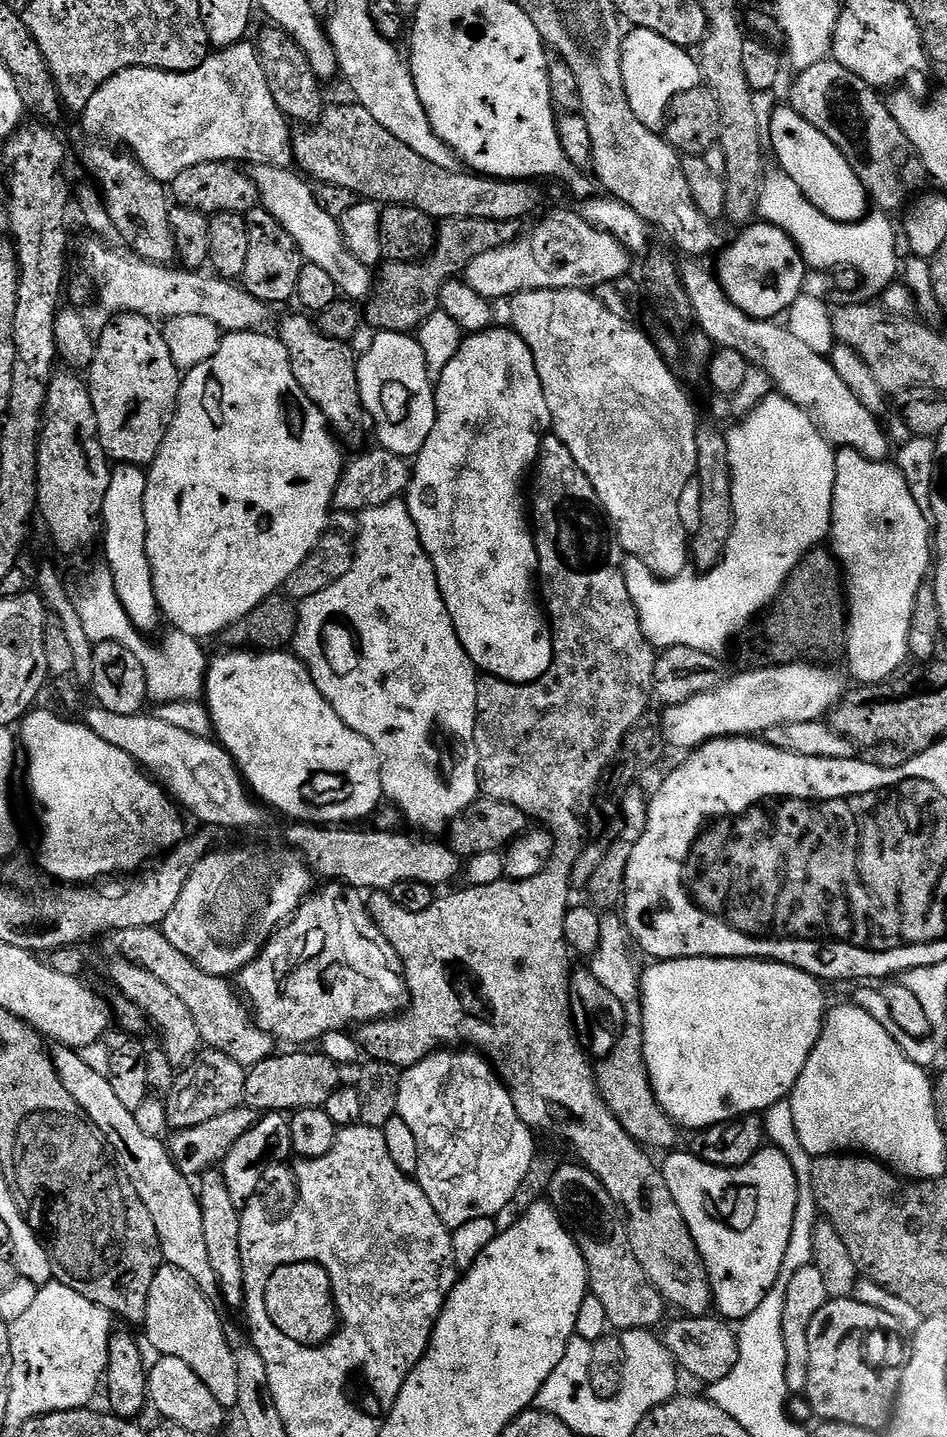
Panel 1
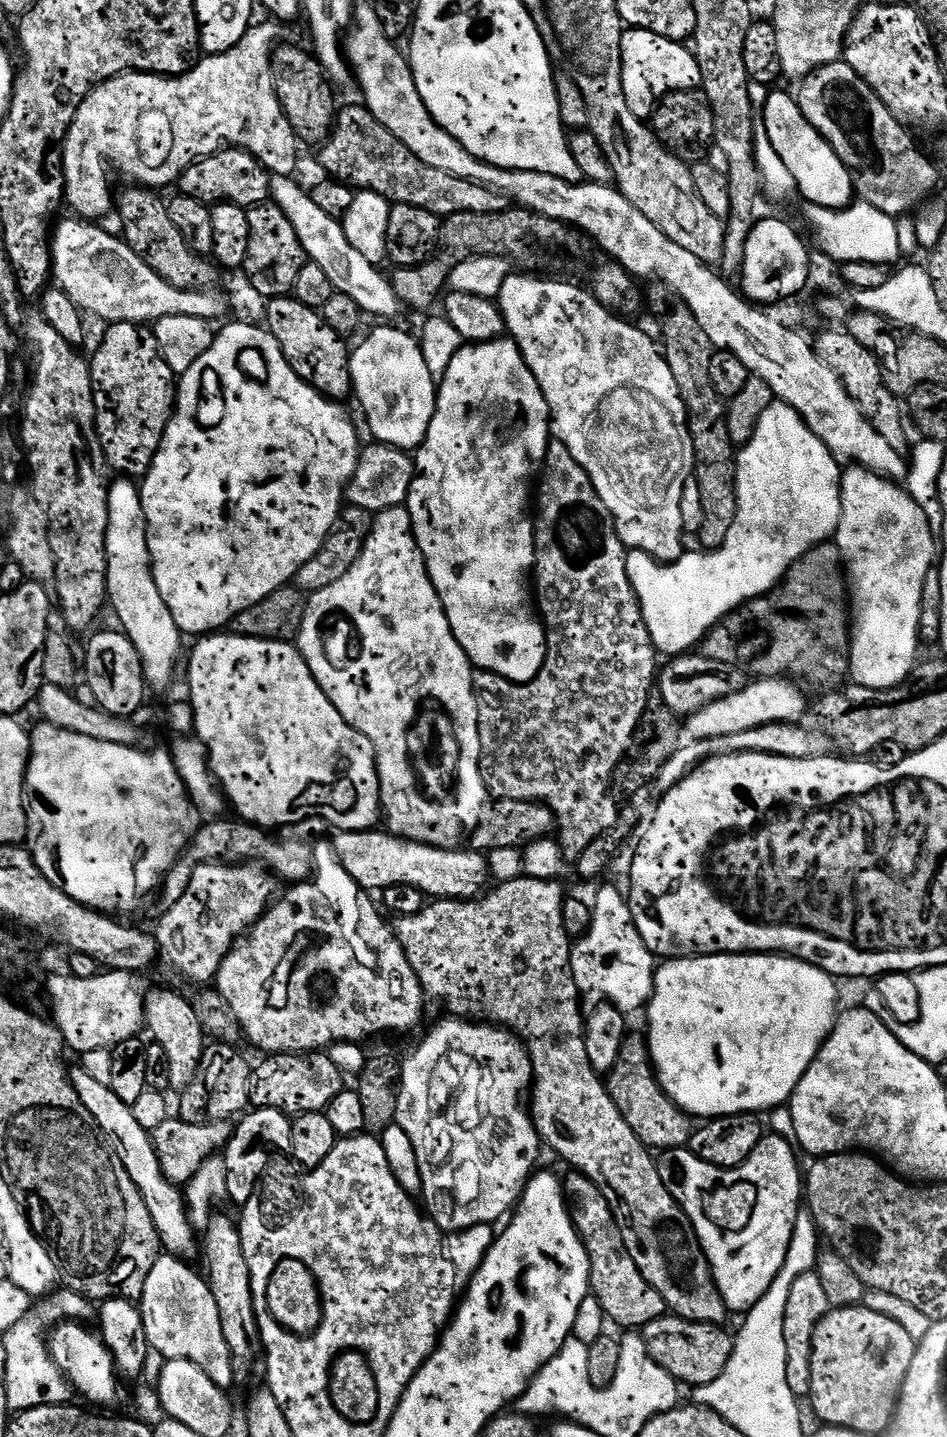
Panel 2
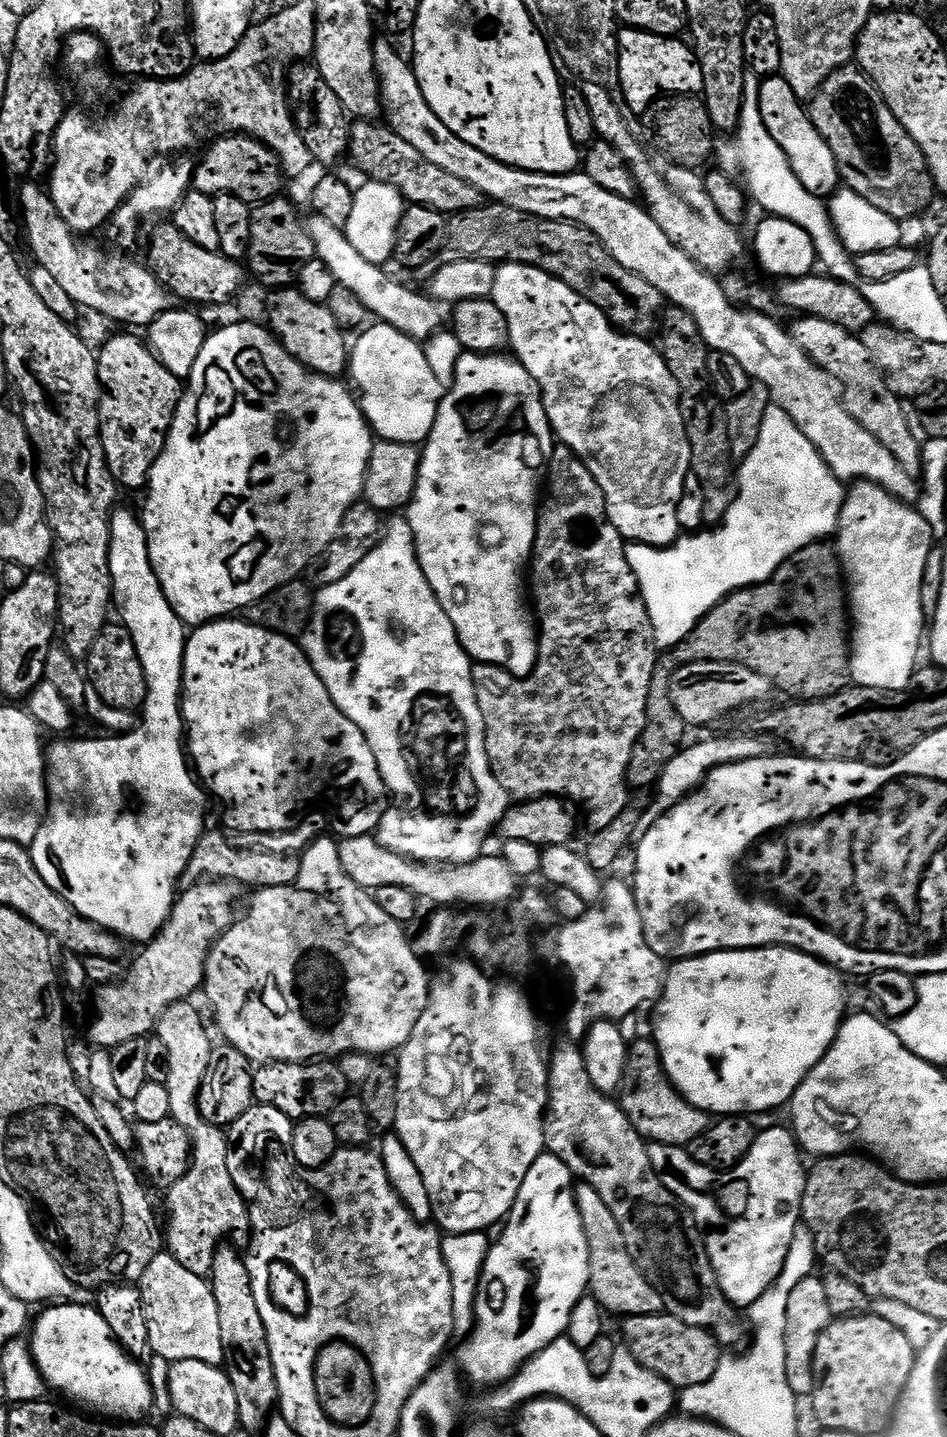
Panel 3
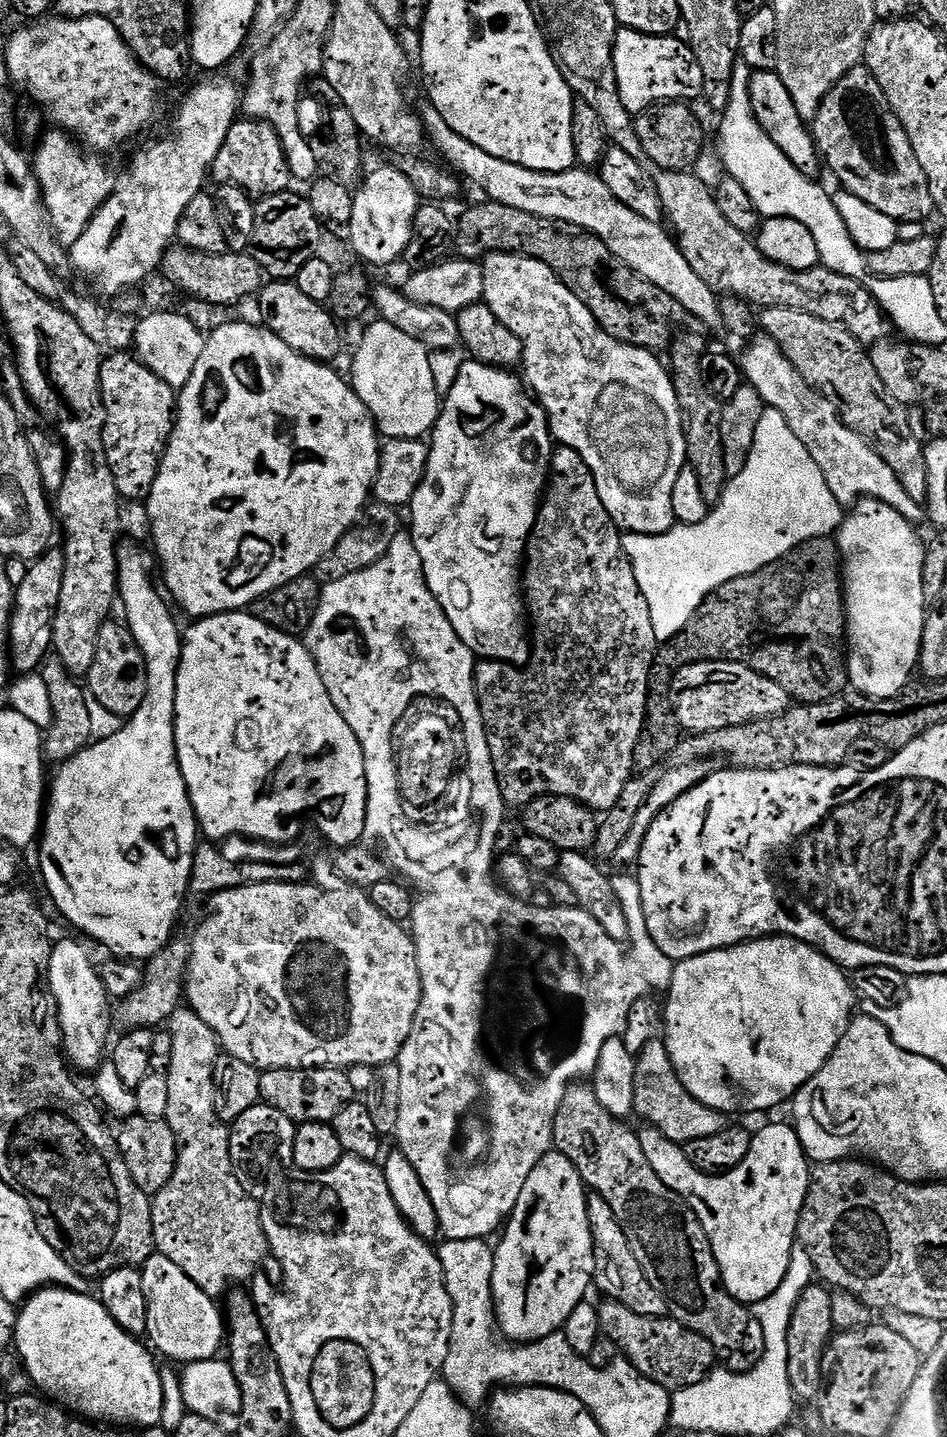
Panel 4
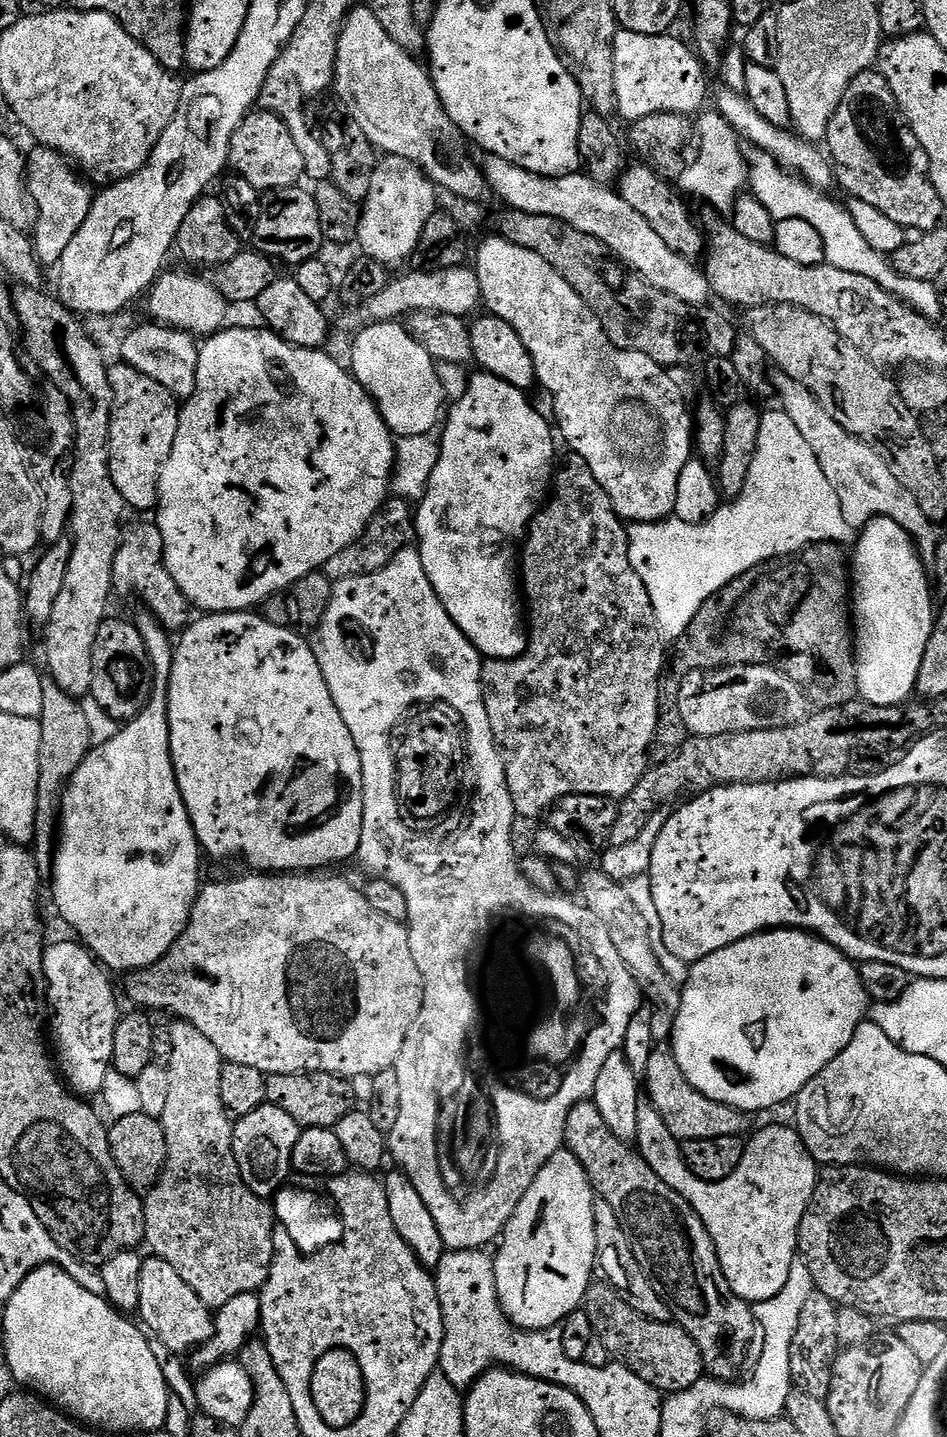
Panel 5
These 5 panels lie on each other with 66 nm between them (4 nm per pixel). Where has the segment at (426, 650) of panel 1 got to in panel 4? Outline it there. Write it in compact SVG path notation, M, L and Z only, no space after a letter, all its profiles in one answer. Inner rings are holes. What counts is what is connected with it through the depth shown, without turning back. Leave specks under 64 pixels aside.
M411 535L396 536L390 544L390 550L386 550L386 554L374 562L374 566L323 585L314 622L310 622L302 639L318 666L318 674L334 706L338 706L338 714L346 718L346 726L354 730L362 746L368 774L372 777L368 781L369 801L380 799L387 800L389 805L397 805L395 782L391 778L376 781L376 775L379 772L392 773L392 756L388 756L388 732L392 732L392 720L404 712L404 704L408 704L416 692L440 692L440 696L456 700L456 708L460 708L467 724L468 750L472 752L472 760L492 760L480 703L476 697L477 657L466 646L466 642L458 638L454 626L450 626L450 618L446 618L442 606L428 589L422 558L418 558L418 550Z

